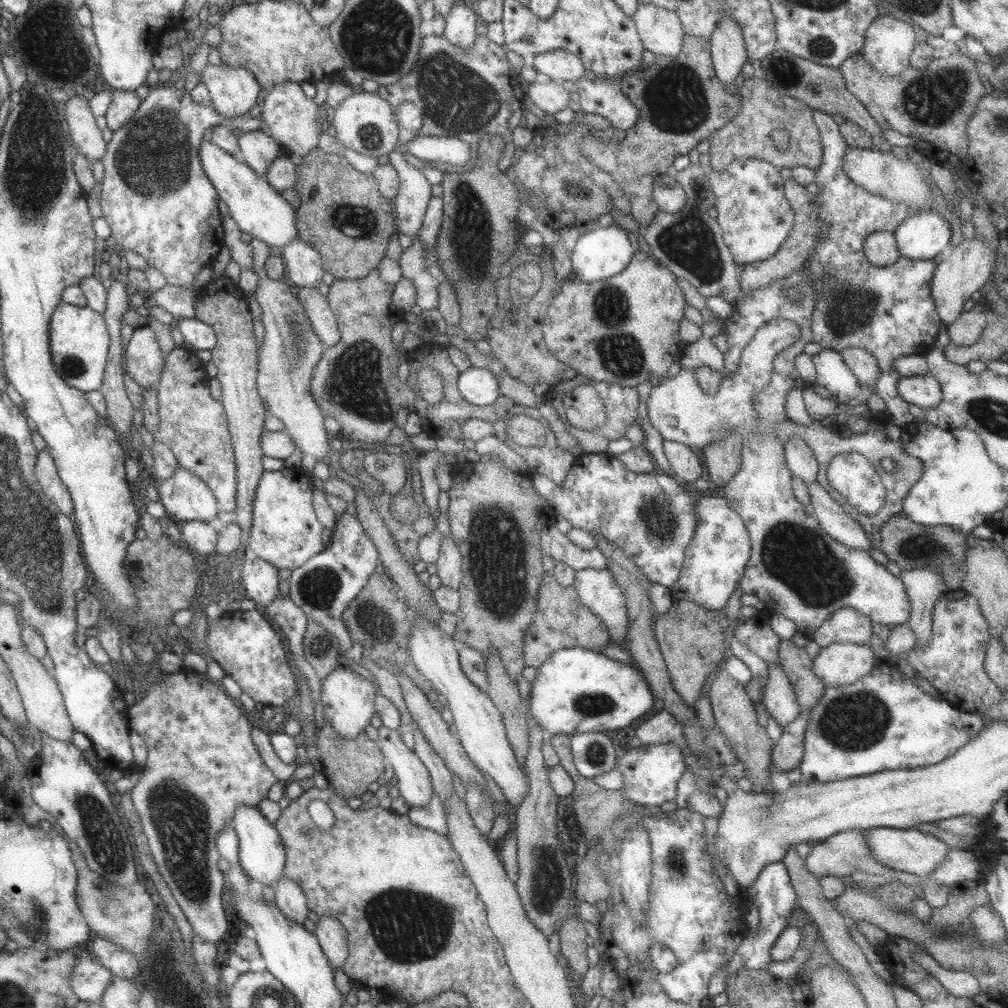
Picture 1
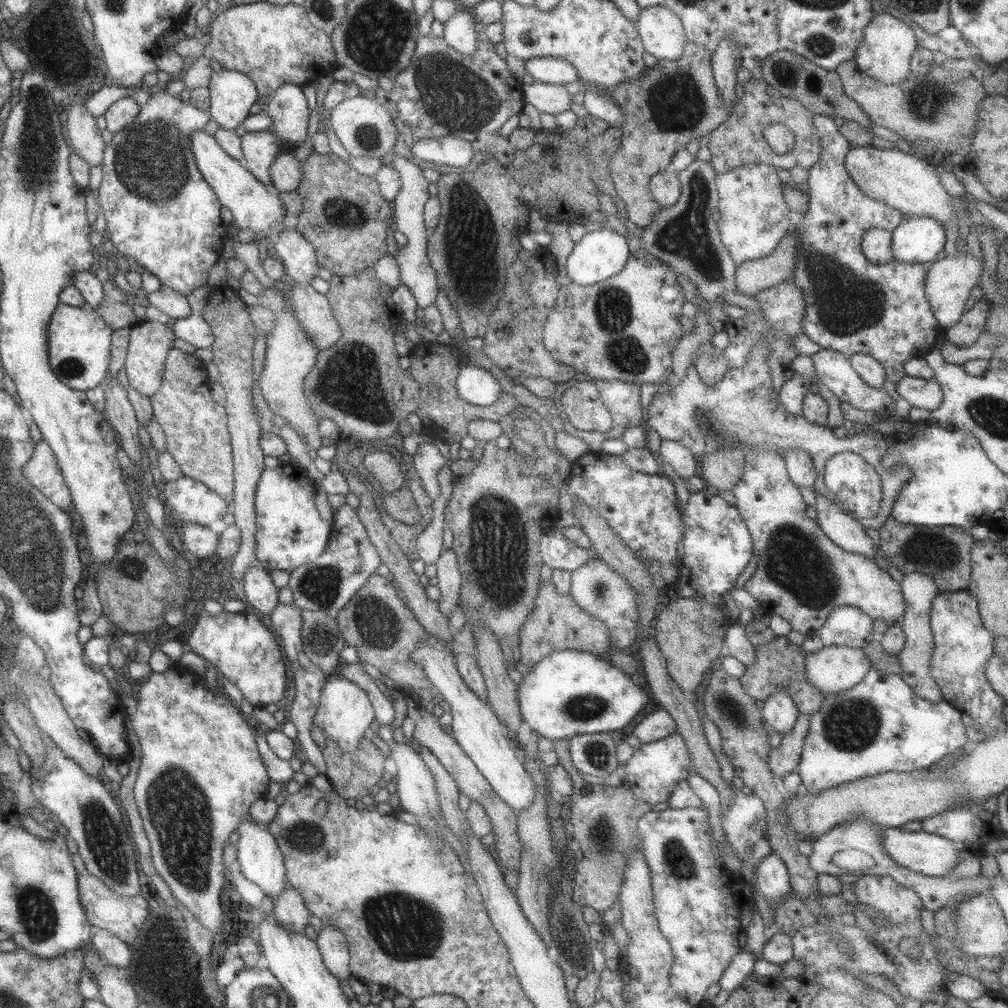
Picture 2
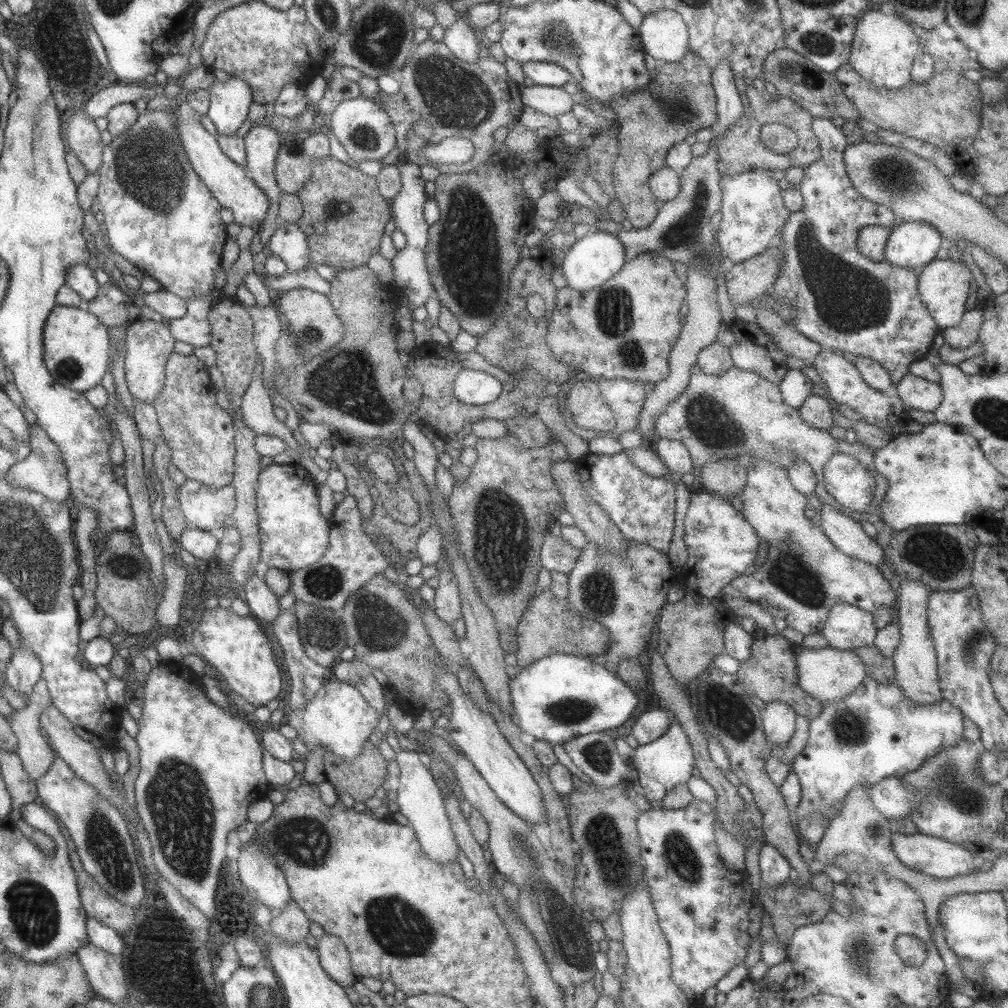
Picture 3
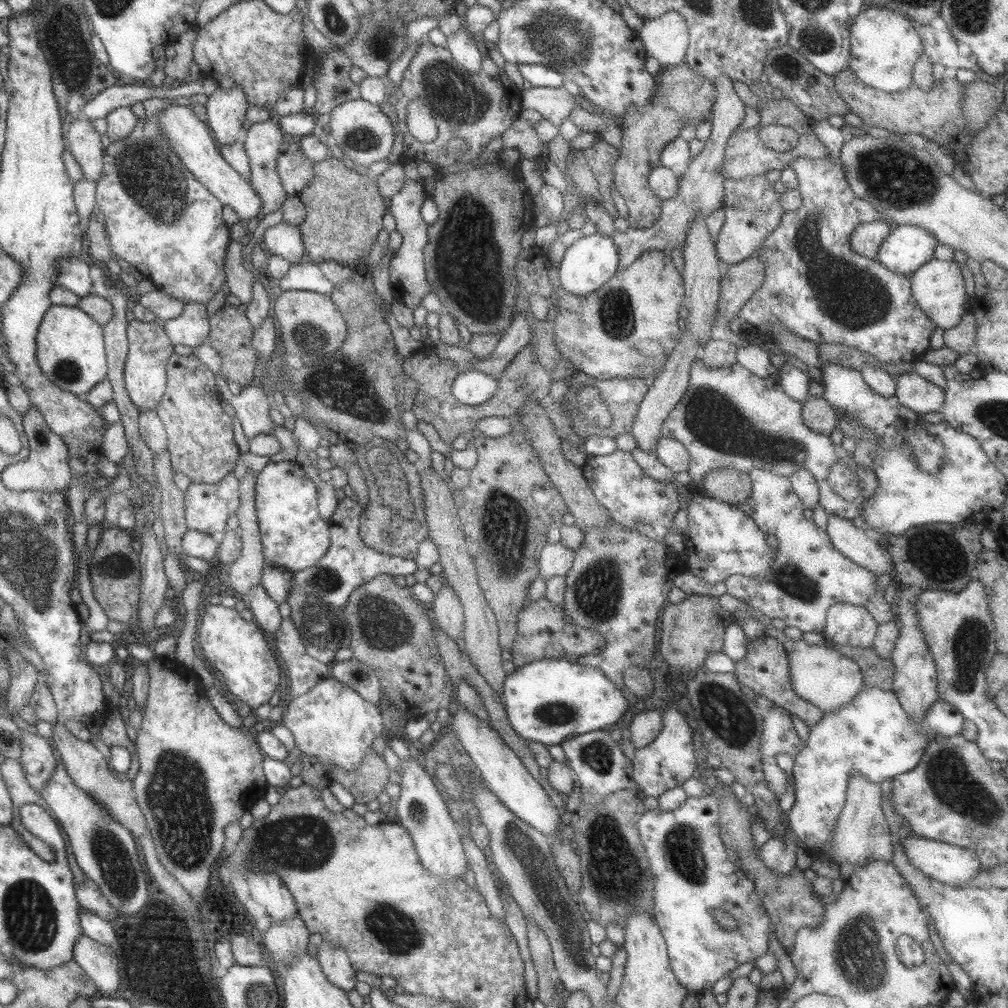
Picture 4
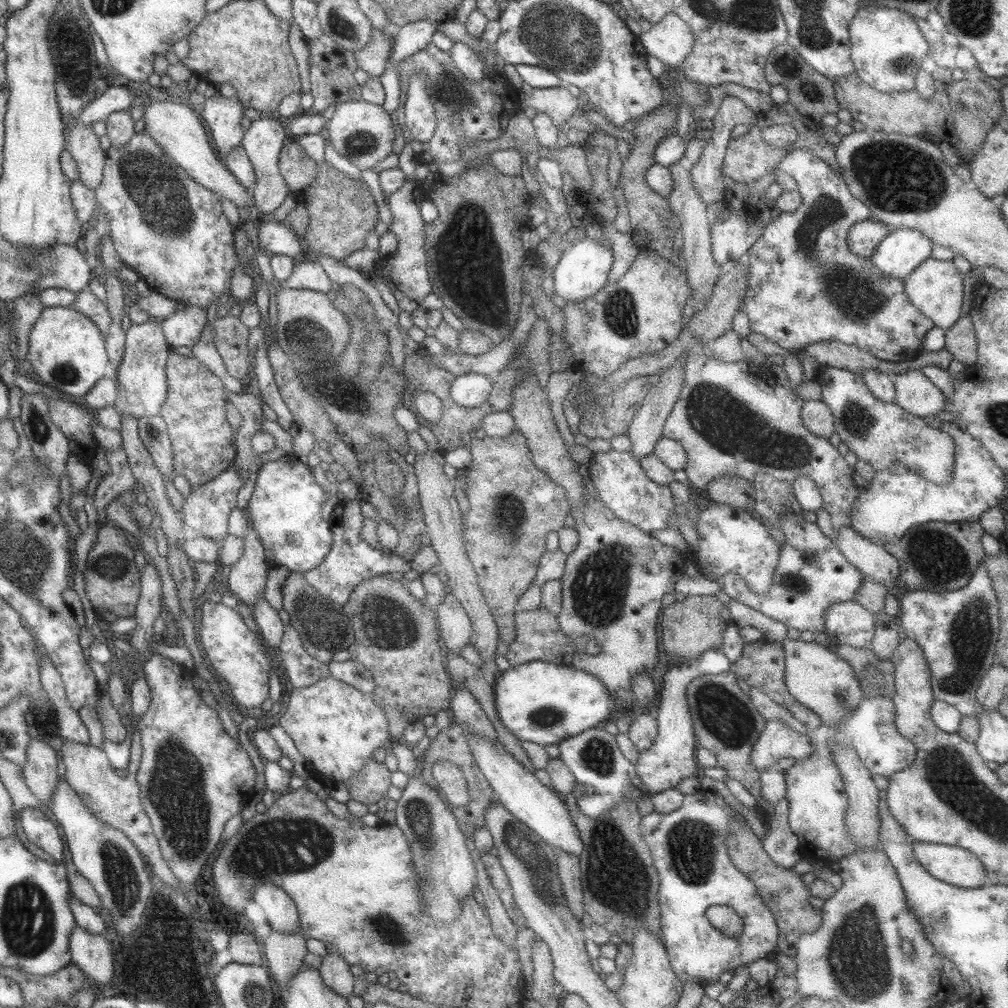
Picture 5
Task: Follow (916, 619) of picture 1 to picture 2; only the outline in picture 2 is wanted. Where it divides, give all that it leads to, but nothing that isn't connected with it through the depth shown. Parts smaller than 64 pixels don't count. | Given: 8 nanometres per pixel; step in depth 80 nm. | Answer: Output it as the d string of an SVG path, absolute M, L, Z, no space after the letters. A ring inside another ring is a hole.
M913 572L903 576L900 589L904 598L905 612L901 620L901 628L904 632L903 648L896 654L901 672L898 674L901 680L911 687L917 695L929 702L939 702L942 699L940 688L930 675L930 660L934 642L930 629L930 610L932 598L939 592L930 576Z

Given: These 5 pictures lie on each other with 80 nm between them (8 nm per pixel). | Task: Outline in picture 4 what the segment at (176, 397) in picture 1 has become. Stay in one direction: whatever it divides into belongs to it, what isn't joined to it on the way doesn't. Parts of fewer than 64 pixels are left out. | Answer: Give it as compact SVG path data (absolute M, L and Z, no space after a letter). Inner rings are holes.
M171 354L165 368L166 389L154 412L166 432L166 450L172 471L187 476L190 483L217 483L232 474L239 449L233 441L232 420L220 406L213 373L192 354Z

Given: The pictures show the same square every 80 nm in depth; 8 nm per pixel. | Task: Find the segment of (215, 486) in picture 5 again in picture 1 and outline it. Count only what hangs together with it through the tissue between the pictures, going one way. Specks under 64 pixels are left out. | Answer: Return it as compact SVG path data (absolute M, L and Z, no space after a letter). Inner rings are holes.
M178 466L171 477L158 483L152 494L161 501L166 514L176 523L216 521L216 514L220 510L216 498L203 481L189 471Z

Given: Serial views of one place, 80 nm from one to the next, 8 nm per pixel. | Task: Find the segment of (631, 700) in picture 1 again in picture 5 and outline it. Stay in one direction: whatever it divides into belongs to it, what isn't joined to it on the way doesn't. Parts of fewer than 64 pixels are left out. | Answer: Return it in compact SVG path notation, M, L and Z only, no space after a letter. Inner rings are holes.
M529 661L509 666L501 671L492 685L494 690L495 710L501 724L515 738L541 746L559 744L566 738L583 732L586 728L601 726L609 718L614 718L620 704L608 694L603 683L585 670L573 668L568 663L555 664L543 661Z

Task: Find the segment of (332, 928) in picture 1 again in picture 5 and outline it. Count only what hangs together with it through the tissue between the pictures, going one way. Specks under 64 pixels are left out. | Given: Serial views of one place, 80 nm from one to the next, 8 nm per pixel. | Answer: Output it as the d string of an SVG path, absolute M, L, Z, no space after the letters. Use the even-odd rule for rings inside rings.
M326 953L322 957L318 973L323 984L328 986L335 994L347 998L352 994L356 977L349 971L349 965L335 953Z

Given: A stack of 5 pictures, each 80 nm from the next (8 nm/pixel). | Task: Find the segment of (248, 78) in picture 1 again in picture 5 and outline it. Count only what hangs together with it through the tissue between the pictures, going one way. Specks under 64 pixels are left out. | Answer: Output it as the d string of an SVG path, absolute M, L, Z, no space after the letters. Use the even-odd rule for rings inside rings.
M216 90L205 98L201 118L211 130L215 152L219 159L226 158L232 148L240 146L243 130L239 125L243 106L238 97L223 97Z

